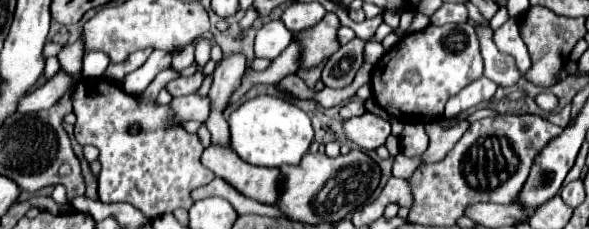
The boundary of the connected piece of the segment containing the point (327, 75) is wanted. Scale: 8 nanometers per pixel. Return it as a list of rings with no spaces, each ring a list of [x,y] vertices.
[[[354,38],[348,44],[340,46],[340,50],[328,58],[328,62],[322,70],[322,82],[328,88],[344,88],[354,80],[358,68],[364,62],[364,58],[362,58],[364,44],[366,44],[364,40]]]

